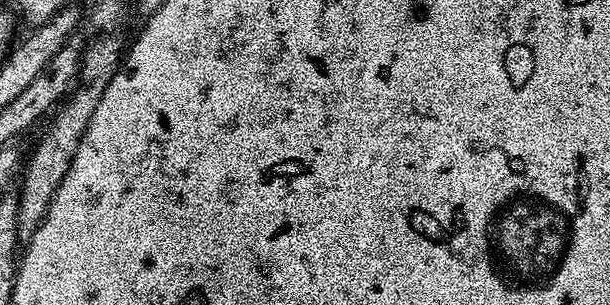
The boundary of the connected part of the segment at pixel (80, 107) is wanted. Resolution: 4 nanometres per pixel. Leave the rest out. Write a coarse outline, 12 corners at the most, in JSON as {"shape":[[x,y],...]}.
{"shape":[[96,93],[56,107],[21,178],[17,233],[28,240],[89,127]]}

